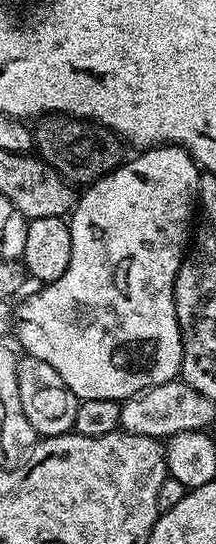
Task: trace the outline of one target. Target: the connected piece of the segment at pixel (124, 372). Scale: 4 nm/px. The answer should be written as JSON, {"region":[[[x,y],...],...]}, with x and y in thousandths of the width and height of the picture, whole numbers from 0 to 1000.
{"region":[[[755,265],[722,272],[681,272],[634,281],[625,294],[588,292],[556,307],[491,324],[440,331],[394,347],[398,353],[356,362],[352,373],[319,392],[315,410],[333,430],[333,474],[315,482],[315,496],[278,504],[236,522],[194,522],[181,537],[157,537],[102,561],[74,566],[74,618],[102,631],[102,647],[148,658],[176,658],[278,688],[278,695],[315,710],[352,735],[375,739],[426,732],[500,732],[551,739],[588,735],[611,724],[667,717],[685,710],[741,710],[741,702],[810,697],[843,680],[843,616],[815,585],[815,555],[806,553],[806,520],[843,480],[861,476],[870,450],[889,441],[889,414],[907,404],[917,371],[917,335],[926,311],[880,289],[875,279],[806,265]]]}

